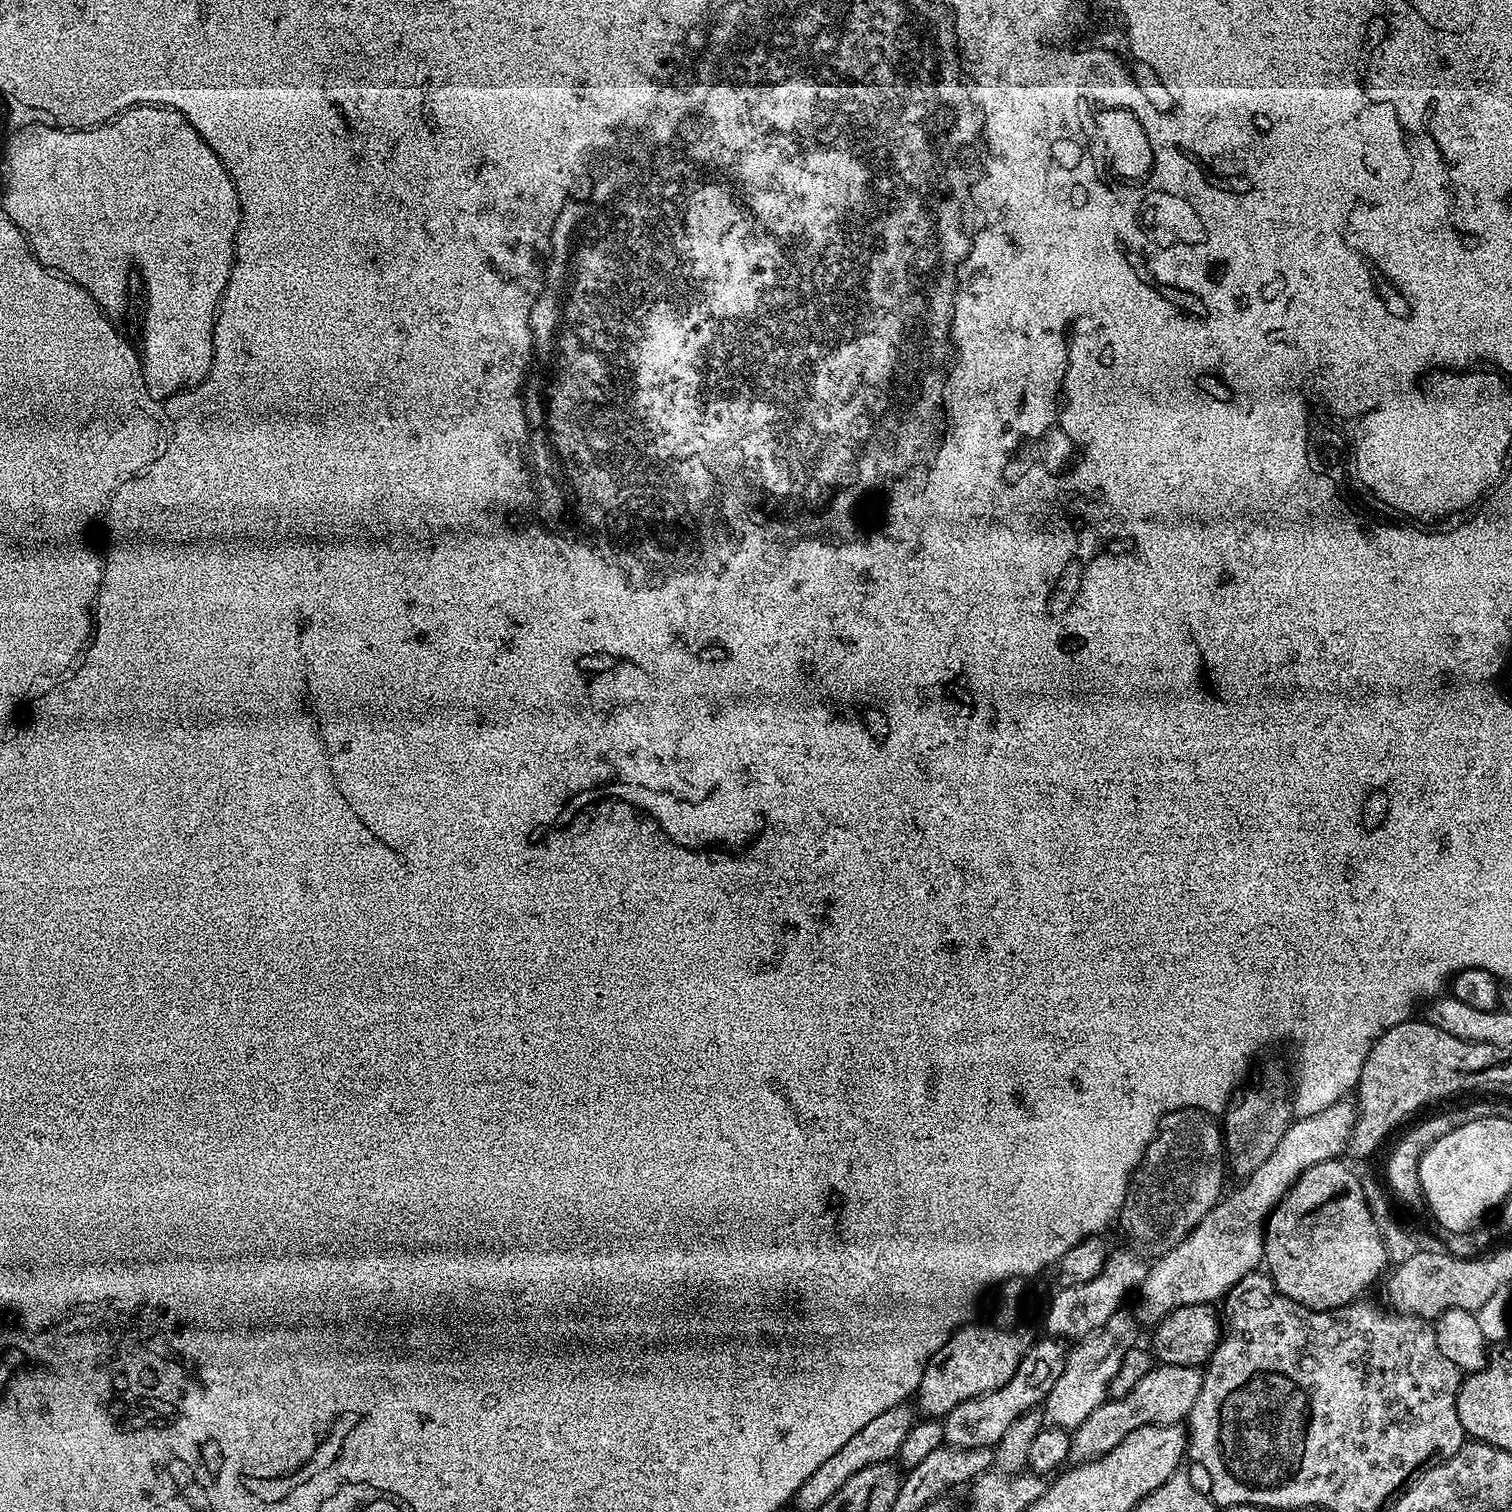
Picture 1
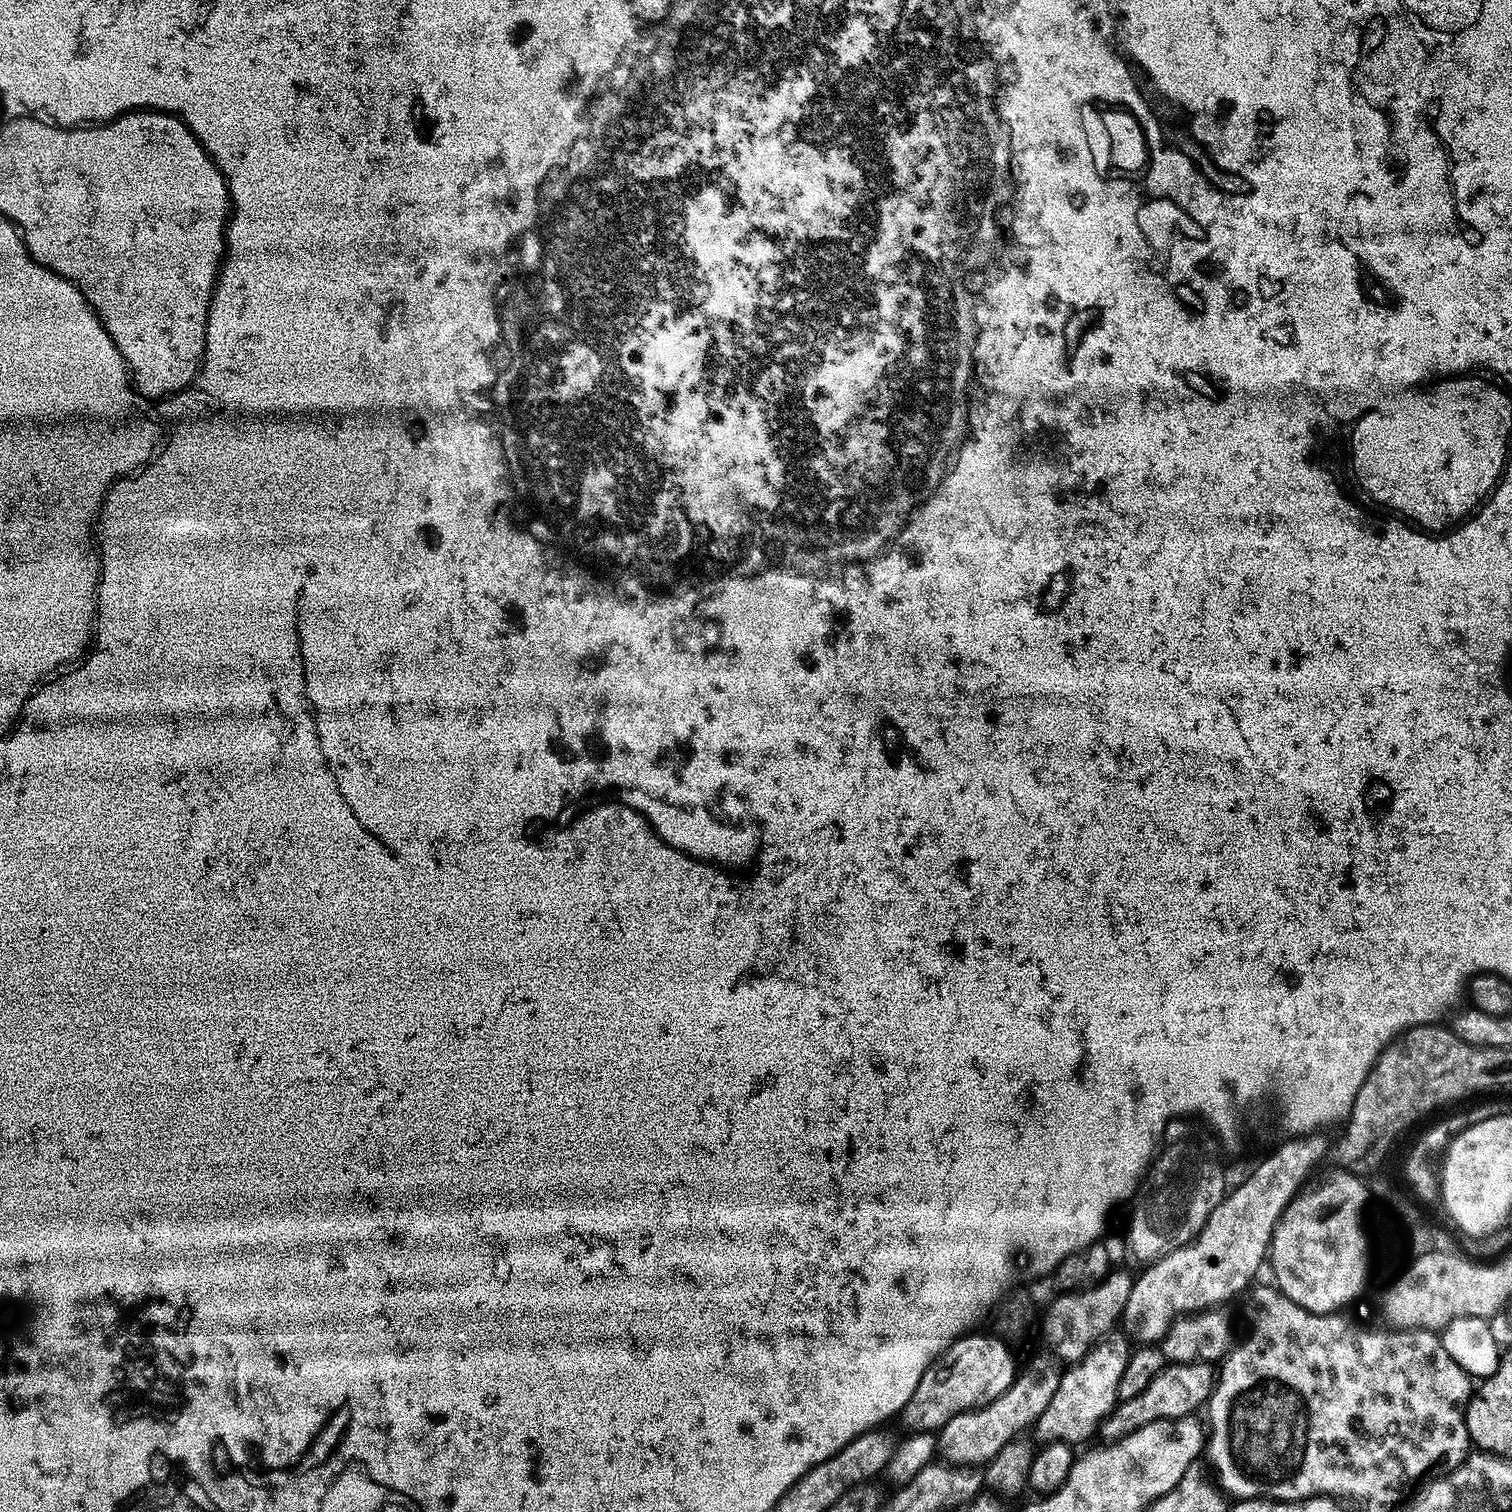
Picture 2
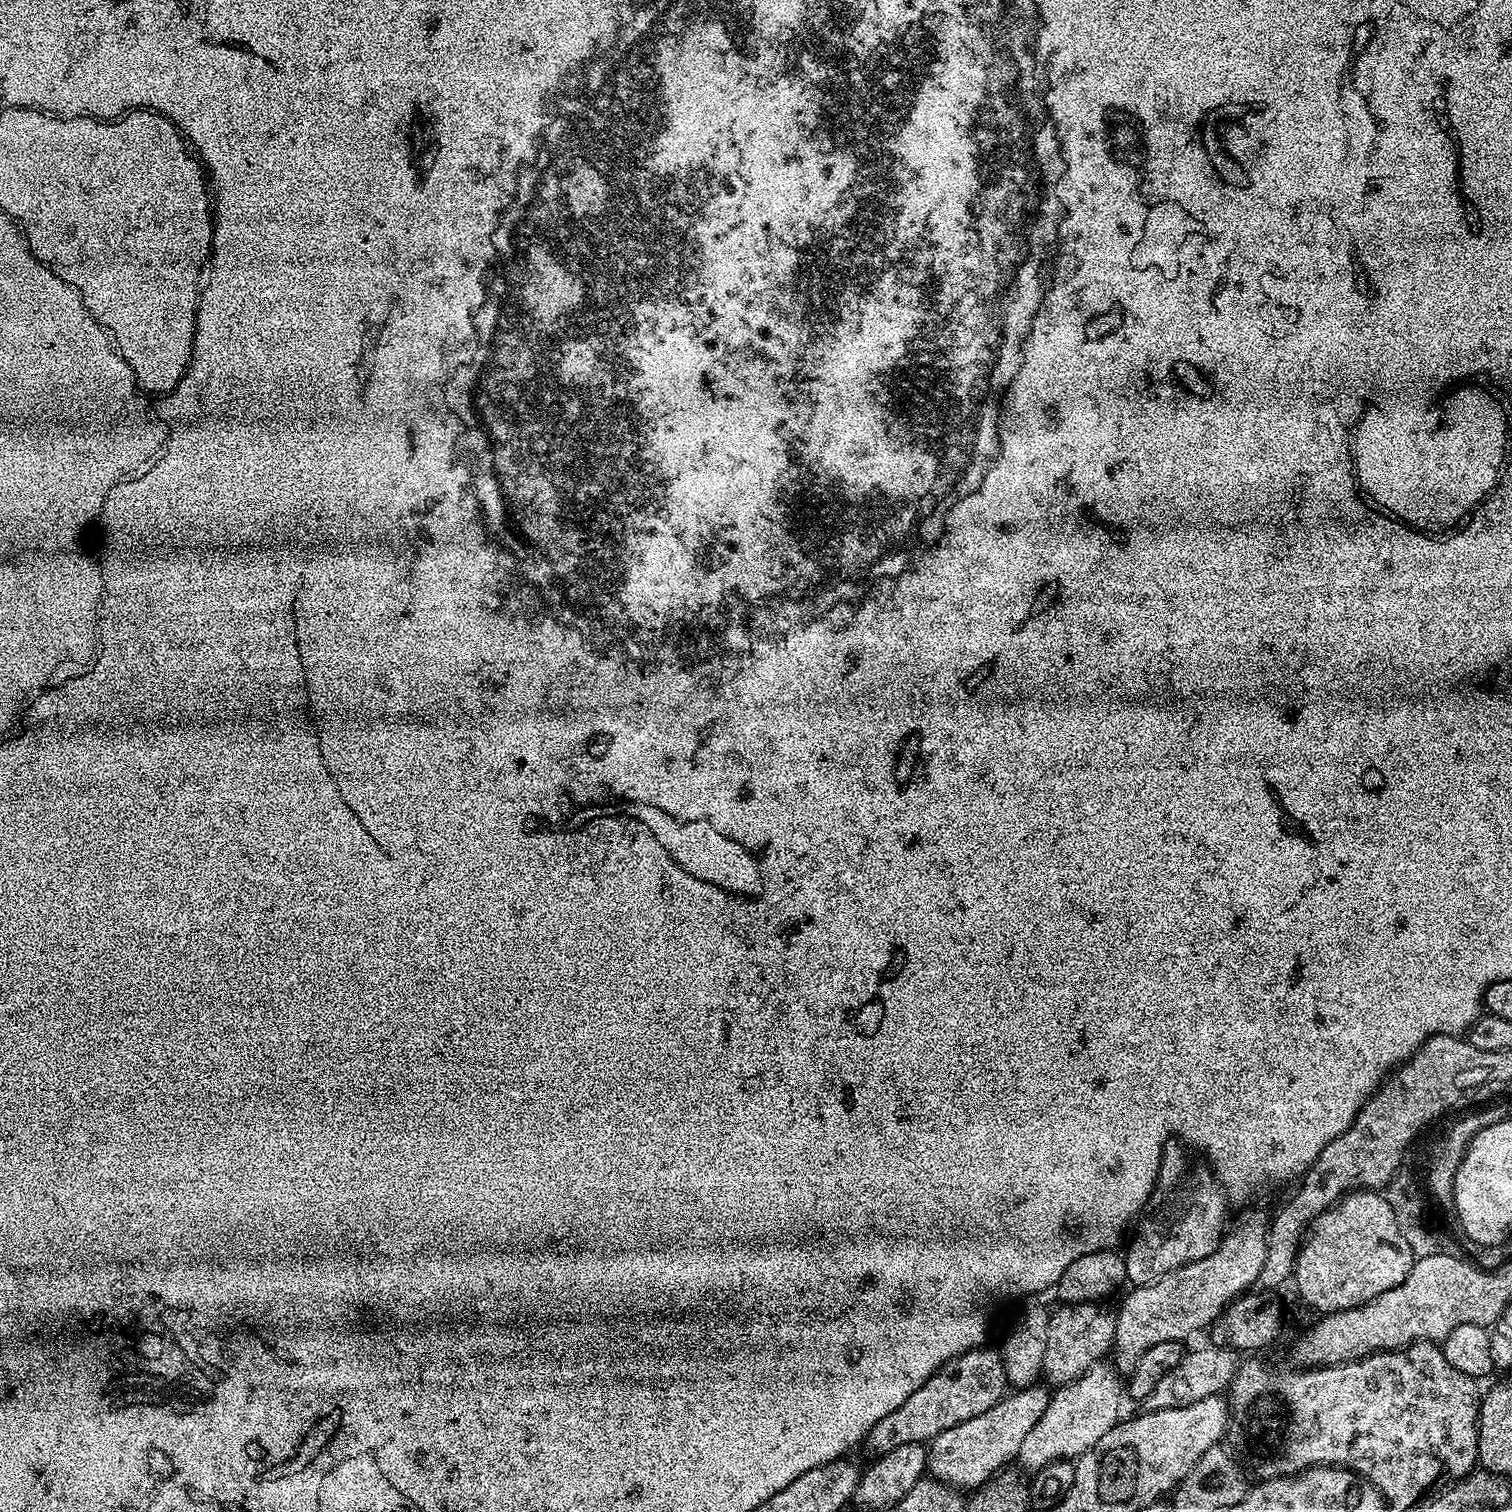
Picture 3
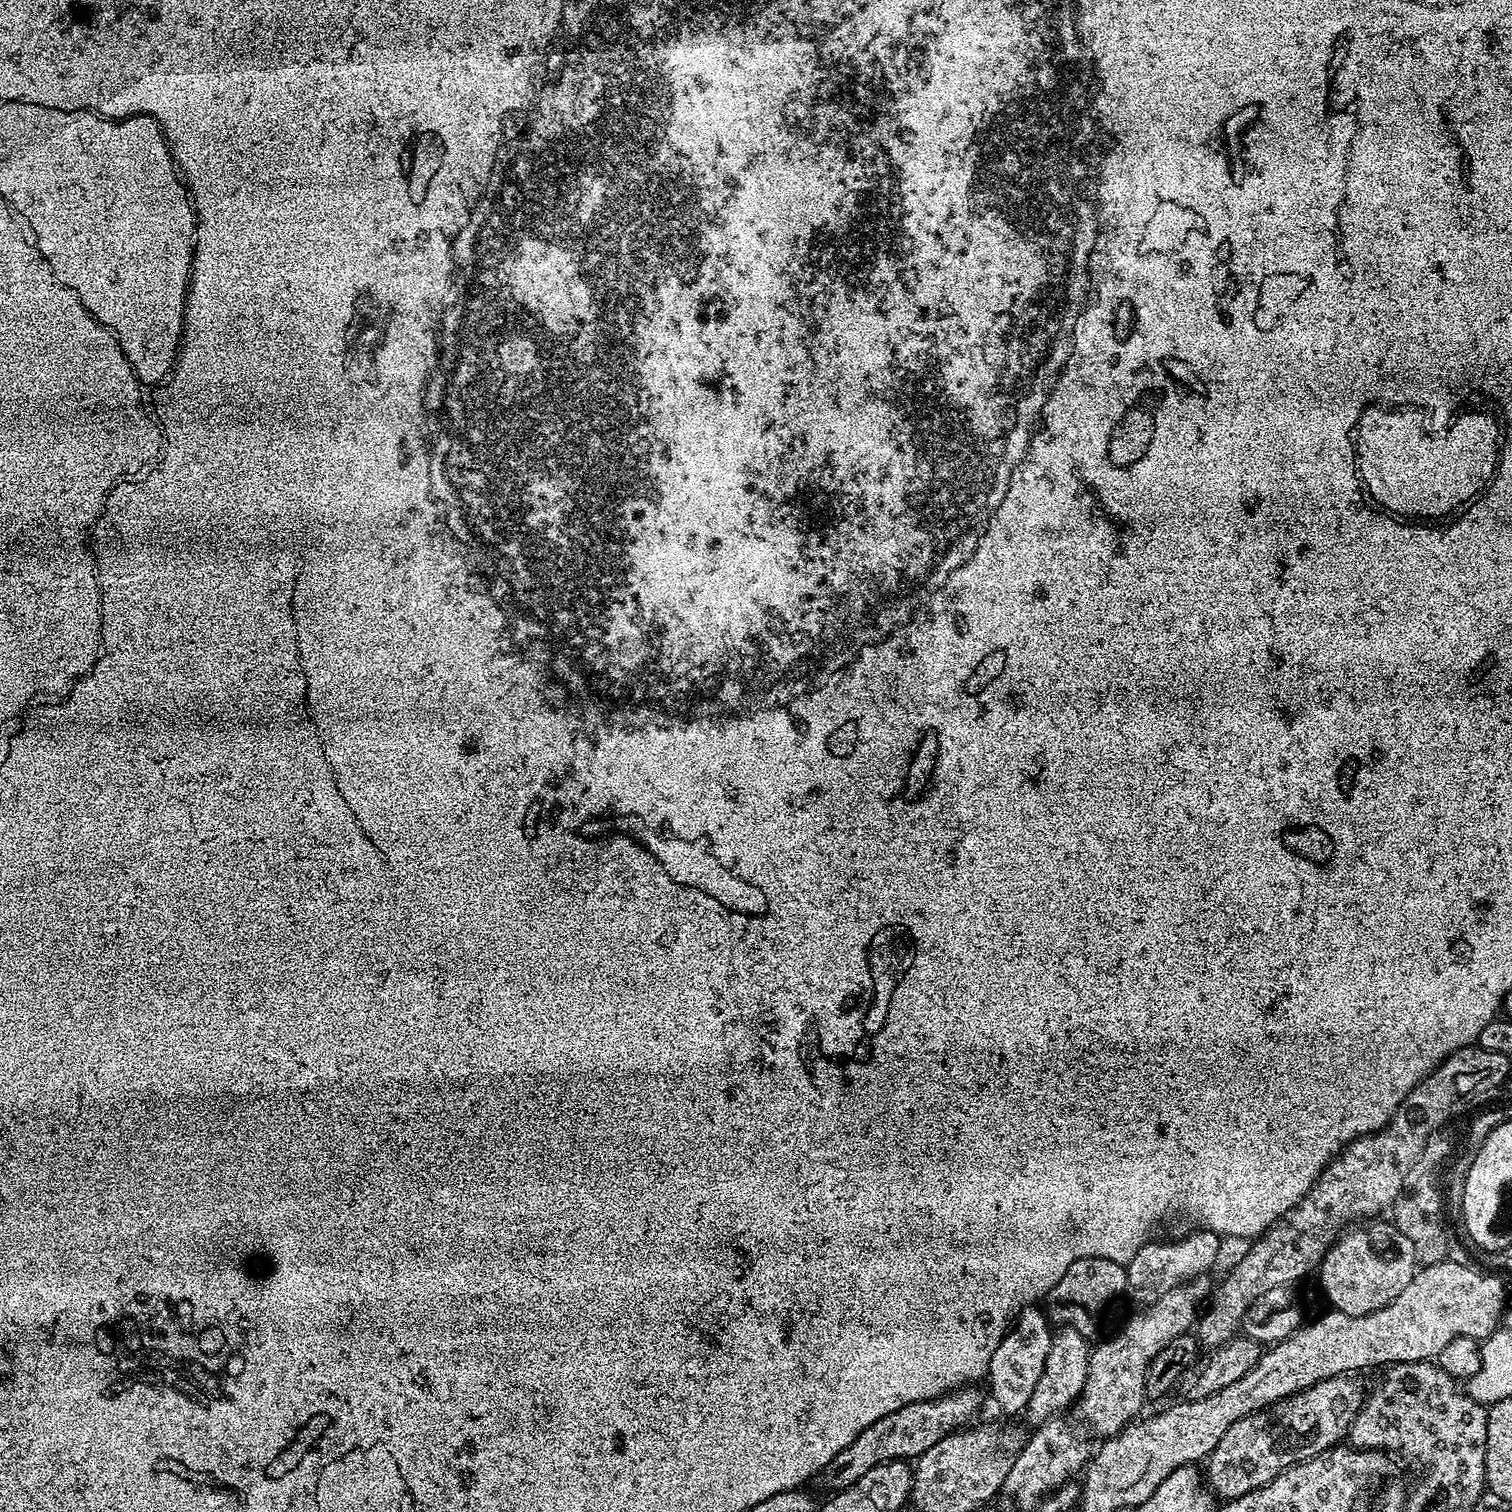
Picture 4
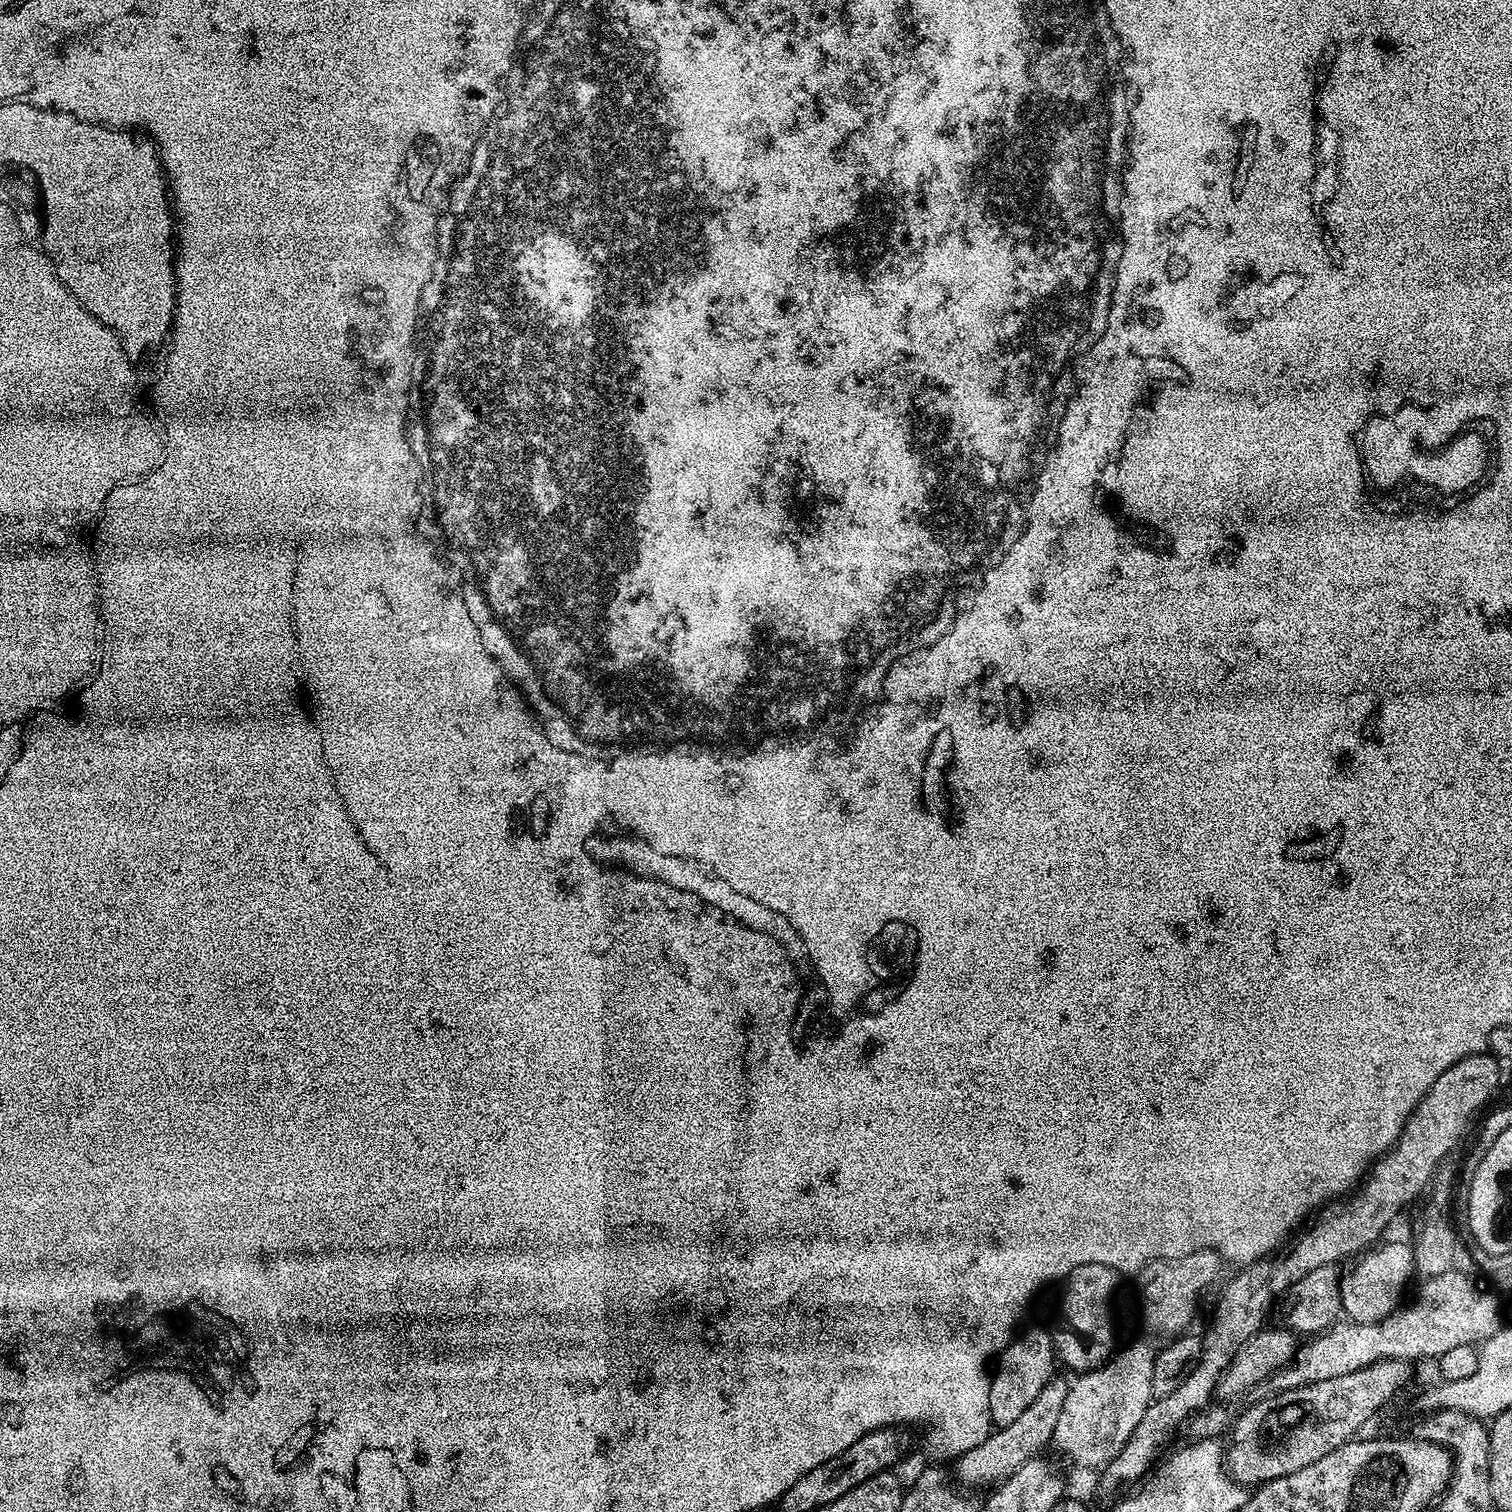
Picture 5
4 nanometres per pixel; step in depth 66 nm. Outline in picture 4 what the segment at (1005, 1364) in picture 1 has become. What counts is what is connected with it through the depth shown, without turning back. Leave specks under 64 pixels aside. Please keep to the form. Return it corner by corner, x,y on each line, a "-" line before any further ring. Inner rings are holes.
961,1386
947,1396
938,1396
934,1400
923,1400
902,1406
902,1410
894,1410
894,1414
886,1414
886,1418
878,1418
874,1426
866,1426
846,1450
842,1450
824,1468
822,1479
828,1490
849,1488
862,1478
874,1466
882,1466
891,1460
915,1461
934,1442
942,1442
957,1430
973,1423
972,1415
980,1408
980,1392
976,1386

